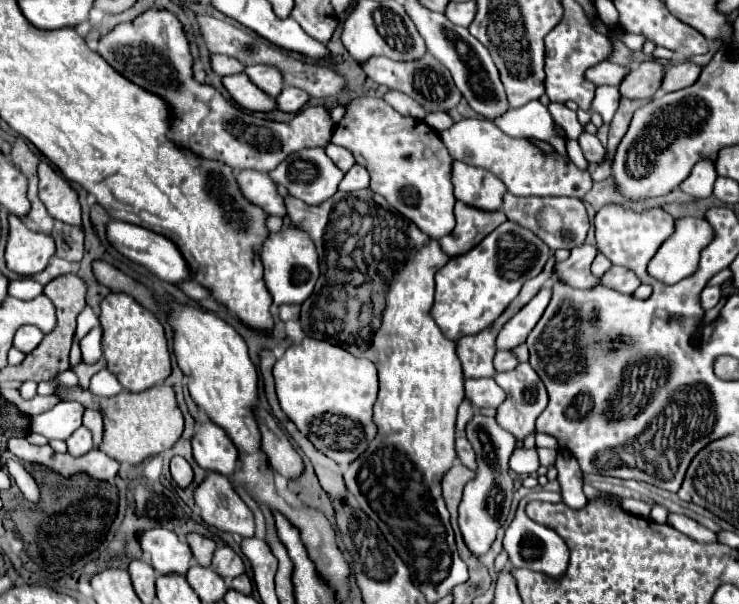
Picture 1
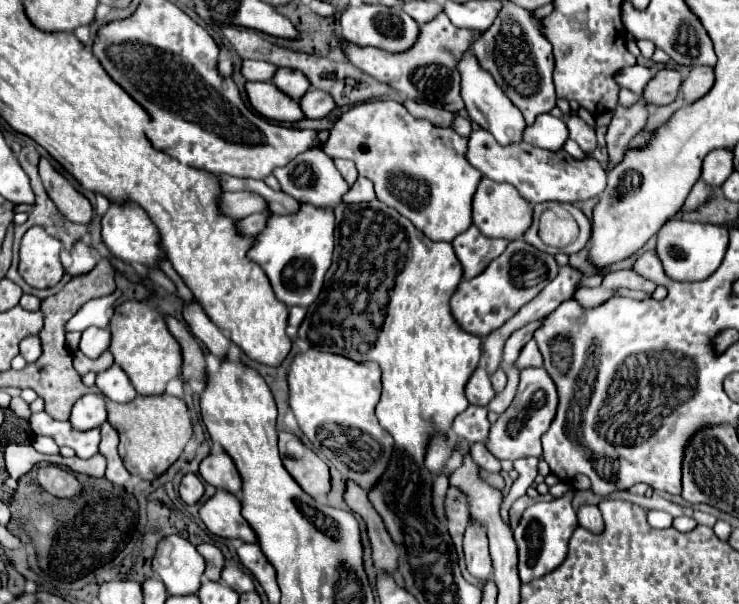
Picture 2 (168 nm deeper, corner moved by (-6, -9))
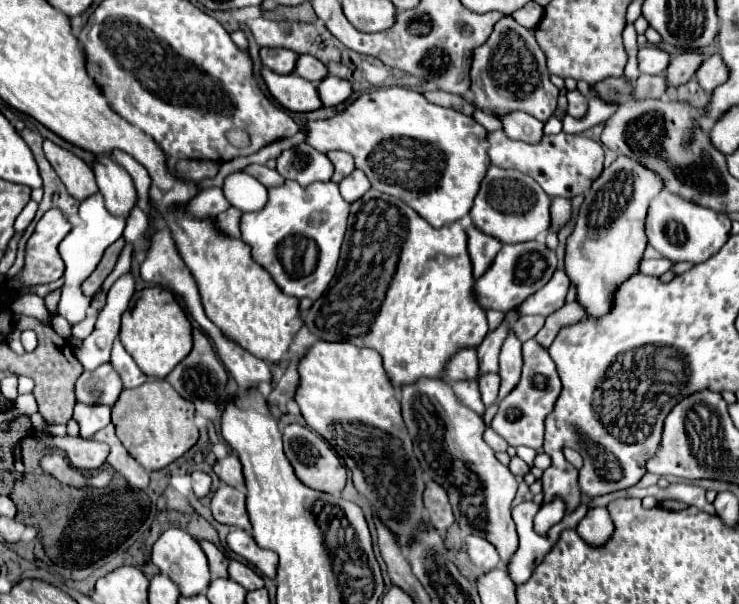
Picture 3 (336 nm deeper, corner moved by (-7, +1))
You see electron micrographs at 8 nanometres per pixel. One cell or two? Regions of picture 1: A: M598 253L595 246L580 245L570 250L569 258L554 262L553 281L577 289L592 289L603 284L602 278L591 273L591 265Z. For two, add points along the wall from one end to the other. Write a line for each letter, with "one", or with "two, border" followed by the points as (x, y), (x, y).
A: one

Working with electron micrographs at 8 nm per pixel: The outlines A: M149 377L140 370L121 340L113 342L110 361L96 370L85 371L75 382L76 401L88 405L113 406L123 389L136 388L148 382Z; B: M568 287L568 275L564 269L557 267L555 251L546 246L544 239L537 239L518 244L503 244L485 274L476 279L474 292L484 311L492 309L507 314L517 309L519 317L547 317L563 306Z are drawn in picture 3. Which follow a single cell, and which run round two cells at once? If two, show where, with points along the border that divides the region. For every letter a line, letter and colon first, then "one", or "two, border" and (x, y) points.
A: two, border (109, 361), (118, 375), (124, 388)
B: two, border (557, 267), (548, 281), (525, 299), (517, 309)

